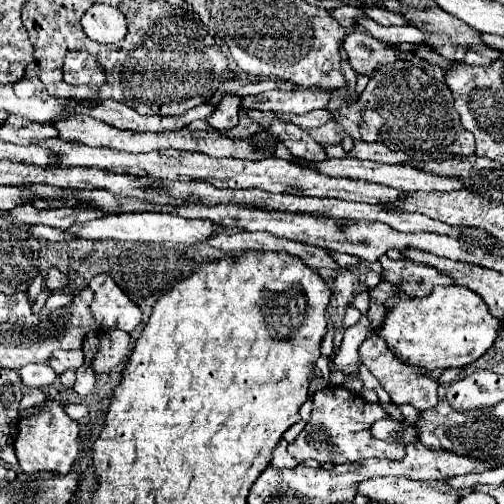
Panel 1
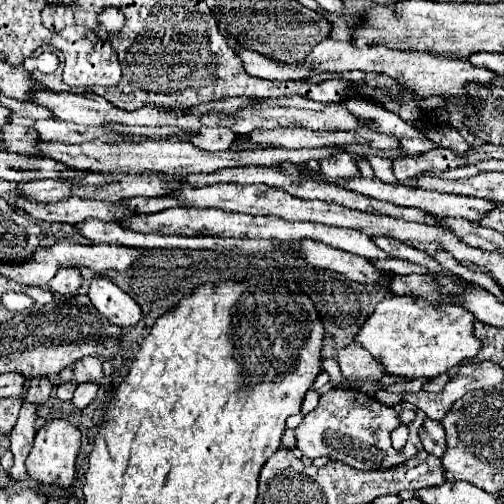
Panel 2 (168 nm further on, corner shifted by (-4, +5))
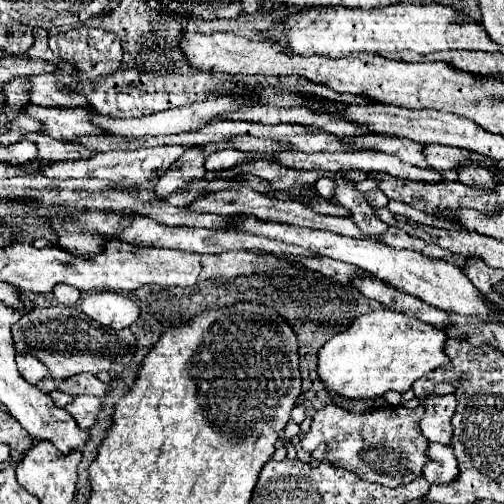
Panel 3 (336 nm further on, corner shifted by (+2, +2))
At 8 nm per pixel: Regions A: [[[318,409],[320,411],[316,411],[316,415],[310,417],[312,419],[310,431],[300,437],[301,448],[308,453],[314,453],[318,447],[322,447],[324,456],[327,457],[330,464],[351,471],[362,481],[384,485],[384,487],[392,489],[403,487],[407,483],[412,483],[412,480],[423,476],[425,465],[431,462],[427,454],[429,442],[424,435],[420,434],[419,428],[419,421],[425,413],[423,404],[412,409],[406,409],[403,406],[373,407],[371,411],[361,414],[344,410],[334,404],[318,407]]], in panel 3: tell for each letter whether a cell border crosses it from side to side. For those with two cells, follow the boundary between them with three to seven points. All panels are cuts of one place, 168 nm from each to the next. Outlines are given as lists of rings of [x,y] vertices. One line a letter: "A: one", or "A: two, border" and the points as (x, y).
A: one

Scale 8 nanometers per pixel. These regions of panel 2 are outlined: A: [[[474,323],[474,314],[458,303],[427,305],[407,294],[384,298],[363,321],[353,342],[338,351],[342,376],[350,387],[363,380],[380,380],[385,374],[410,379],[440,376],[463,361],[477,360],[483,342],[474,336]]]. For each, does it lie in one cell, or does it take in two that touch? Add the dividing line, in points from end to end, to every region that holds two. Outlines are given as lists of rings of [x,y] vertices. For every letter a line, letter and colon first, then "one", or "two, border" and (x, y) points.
A: two, border (354, 339), (381, 363), (387, 373)

